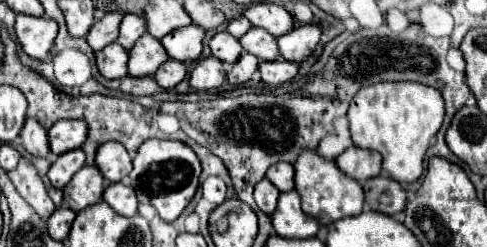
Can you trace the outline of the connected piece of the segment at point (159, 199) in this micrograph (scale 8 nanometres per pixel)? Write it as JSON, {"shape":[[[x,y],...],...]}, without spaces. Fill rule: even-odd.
{"shape":[[[147,140],[139,146],[137,156],[133,158],[133,170],[129,174],[133,190],[139,194],[139,200],[151,202],[159,216],[165,222],[173,222],[181,216],[185,206],[195,196],[195,190],[199,186],[199,158],[197,154],[179,140]]]}

